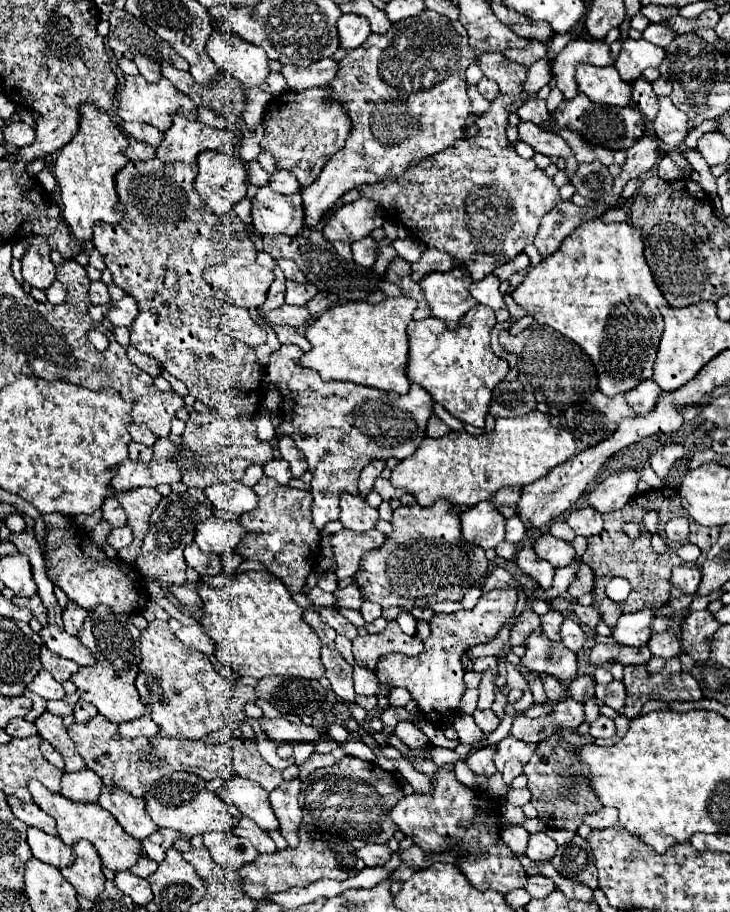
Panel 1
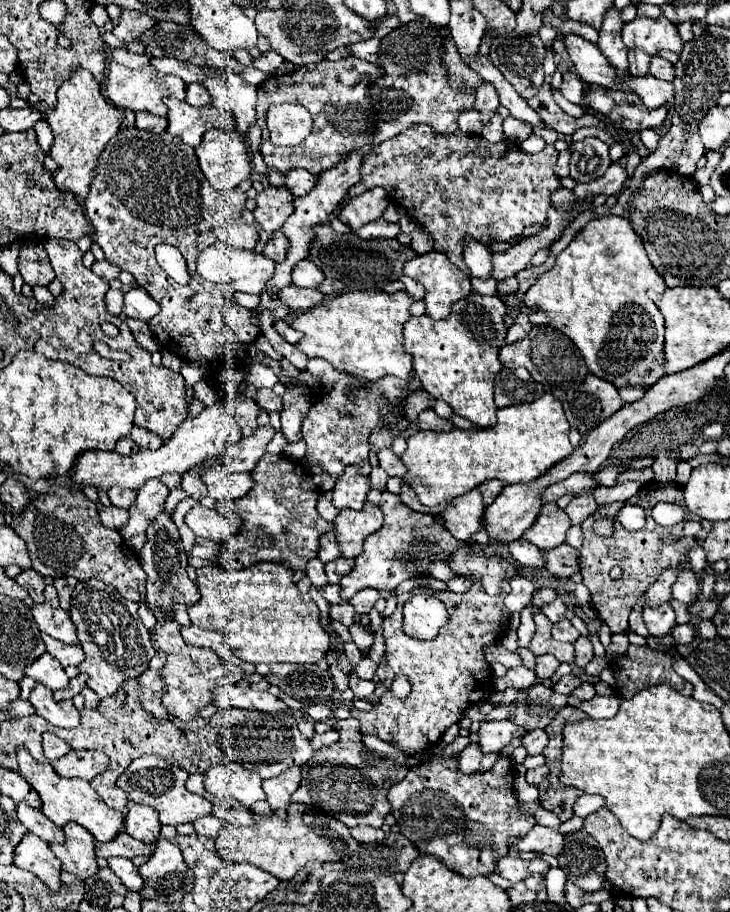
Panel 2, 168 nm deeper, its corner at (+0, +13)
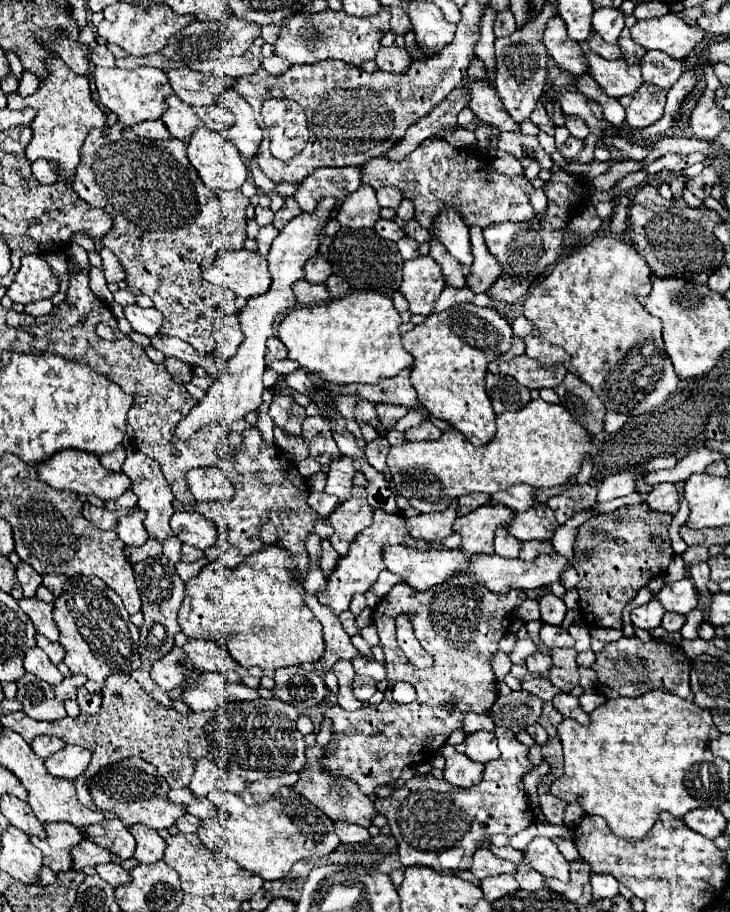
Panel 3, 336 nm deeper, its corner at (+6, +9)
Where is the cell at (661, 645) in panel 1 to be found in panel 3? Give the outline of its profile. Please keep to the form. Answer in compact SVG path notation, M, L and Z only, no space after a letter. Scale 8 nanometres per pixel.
M652 599L650 603L636 607L636 609L630 613L630 619L632 619L634 627L640 627L640 629L650 631L650 629L654 629L654 627L660 625L662 615L664 615L664 607L660 605L658 599Z

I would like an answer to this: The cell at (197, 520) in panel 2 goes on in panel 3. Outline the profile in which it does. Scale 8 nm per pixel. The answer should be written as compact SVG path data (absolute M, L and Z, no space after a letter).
M174 513L170 527L182 543L188 543L196 549L208 549L216 543L216 525L198 513Z

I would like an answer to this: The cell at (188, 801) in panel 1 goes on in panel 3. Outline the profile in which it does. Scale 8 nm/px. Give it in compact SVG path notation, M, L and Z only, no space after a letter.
M128 757L122 759L120 763L114 765L106 765L106 769L100 769L88 785L92 799L96 803L96 807L100 811L110 811L116 817L120 817L120 821L126 825L126 829L130 829L136 823L142 823L150 829L168 829L170 825L176 823L178 817L182 817L182 813L186 813L184 805L172 803L166 797L166 791L170 789L166 779L154 769L154 765L146 763L140 757Z

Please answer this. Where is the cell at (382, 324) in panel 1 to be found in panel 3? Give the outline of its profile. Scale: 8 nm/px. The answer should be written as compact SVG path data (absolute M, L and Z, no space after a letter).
M352 293L340 299L332 299L326 303L318 303L314 307L302 305L294 311L290 311L280 327L278 327L278 339L286 345L288 357L298 361L306 371L320 375L322 379L338 385L350 385L350 383L378 383L382 377L392 377L404 367L412 365L412 355L404 351L402 347L402 335L398 331L400 327L400 313L396 311L392 299L380 295L380 293Z

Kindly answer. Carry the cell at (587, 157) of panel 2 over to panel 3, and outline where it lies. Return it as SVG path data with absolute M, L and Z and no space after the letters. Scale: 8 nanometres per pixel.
M568 137L566 143L560 147L560 153L562 153L564 157L576 157L576 155L582 151L582 147L584 147L584 143L582 143L580 139Z

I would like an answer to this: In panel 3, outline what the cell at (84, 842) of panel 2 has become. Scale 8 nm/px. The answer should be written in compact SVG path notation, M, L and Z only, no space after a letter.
M48 823L44 825L46 837L30 837L30 841L42 851L44 857L44 867L52 869L54 873L58 871L70 871L72 869L72 859L70 859L70 849L78 845L84 837L78 827L72 823Z

